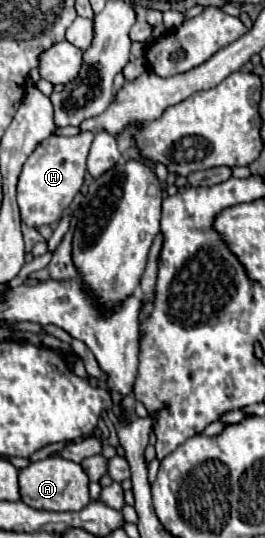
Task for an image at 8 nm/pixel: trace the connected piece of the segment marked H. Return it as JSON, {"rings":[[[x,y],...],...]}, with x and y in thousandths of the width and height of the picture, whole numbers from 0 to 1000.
{"rings":[[[309,245],[264,257],[204,249],[143,268],[143,275],[106,290],[68,335],[68,387],[98,420],[151,424],[174,416],[211,416],[234,405],[234,394],[264,383],[264,375],[309,349],[325,323],[325,290],[347,257],[347,245]]]}

